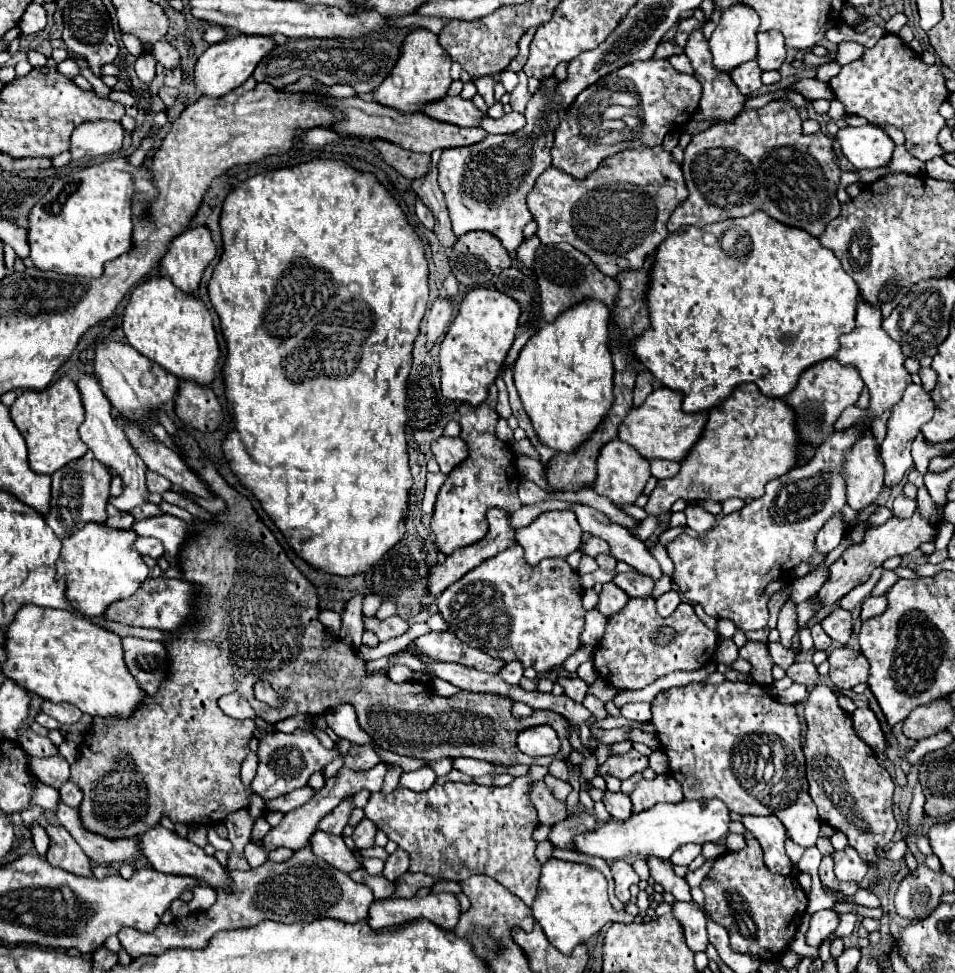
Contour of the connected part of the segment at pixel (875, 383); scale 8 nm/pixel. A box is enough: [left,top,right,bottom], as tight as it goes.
[837,299,911,419]

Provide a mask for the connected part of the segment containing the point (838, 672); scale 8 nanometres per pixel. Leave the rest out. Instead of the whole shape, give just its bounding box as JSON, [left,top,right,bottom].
[829,647,869,689]

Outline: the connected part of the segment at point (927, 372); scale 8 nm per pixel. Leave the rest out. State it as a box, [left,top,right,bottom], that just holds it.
[919,367,937,391]

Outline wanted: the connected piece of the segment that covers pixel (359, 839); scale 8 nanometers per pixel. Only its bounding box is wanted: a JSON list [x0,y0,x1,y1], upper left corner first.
[353,819,377,849]

